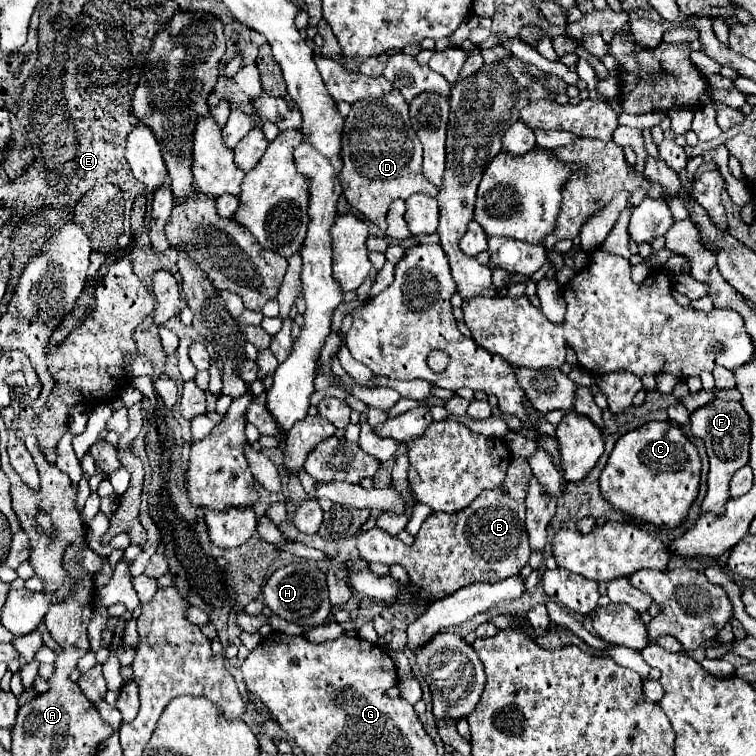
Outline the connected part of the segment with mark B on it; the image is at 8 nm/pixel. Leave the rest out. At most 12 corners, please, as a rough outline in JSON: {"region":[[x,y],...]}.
{"region":[[515,457],[505,481],[457,513],[431,513],[405,545],[373,527],[367,563],[401,565],[427,605],[529,561]]}

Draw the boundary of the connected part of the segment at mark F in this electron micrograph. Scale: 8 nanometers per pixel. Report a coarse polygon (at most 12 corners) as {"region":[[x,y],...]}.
{"region":[[739,401],[691,413],[709,455],[703,513],[723,515],[733,473],[749,463],[751,419]]}

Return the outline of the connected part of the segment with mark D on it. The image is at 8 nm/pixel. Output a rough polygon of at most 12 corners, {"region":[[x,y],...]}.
{"region":[[397,89],[351,105],[339,179],[379,227],[395,199],[437,197]]}

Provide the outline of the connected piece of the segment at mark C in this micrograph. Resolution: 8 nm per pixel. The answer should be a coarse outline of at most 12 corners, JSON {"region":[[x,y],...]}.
{"region":[[671,421],[621,435],[601,471],[609,505],[679,527],[701,459]]}

